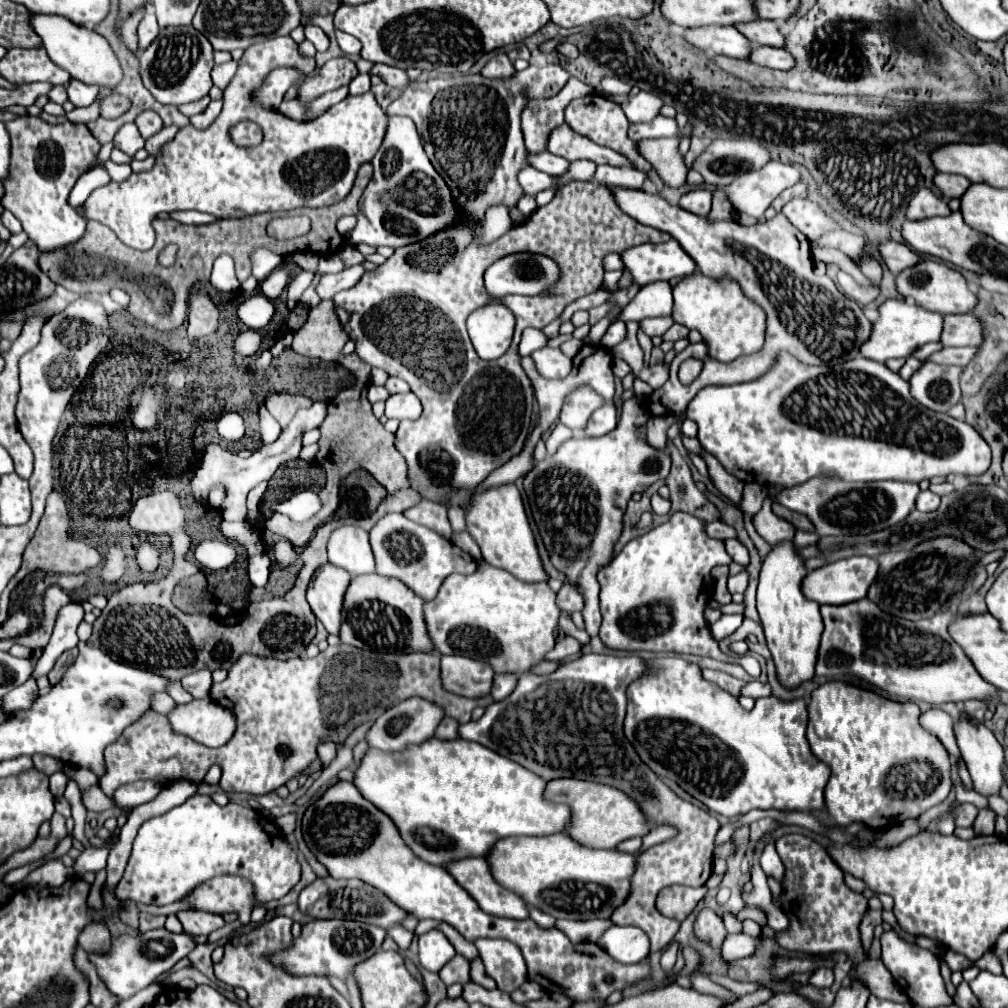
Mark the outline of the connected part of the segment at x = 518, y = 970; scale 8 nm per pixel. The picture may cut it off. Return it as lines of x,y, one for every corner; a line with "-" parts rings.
476,940
476,948
486,966
488,976
498,984
498,990
512,994
518,990
526,978
526,964
520,948
508,940

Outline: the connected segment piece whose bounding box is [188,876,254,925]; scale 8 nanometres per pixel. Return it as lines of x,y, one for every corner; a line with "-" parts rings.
220,876
220,880
208,880
204,888
196,888
188,898
196,906
196,910
208,910
214,914
236,912
241,924
250,922
252,900
248,900
248,884
244,880
236,880
236,876

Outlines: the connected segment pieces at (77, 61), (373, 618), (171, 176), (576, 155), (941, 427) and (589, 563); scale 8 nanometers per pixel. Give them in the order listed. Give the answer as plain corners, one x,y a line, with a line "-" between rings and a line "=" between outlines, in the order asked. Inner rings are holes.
34,14
32,24
34,24
36,32
40,32
44,48
56,66
64,68
66,72
70,72
72,78
76,78
84,84
94,84
98,88
116,90
116,86
122,80
122,66
120,66
116,52
112,50
108,40
104,40
104,36
100,36
98,32
94,32
90,28
80,28
80,26
72,24
70,20
64,20
64,16
=
378,574
358,576
352,580
344,596
340,640
360,650
374,650
382,654
412,654
432,652
434,644
426,630
424,600
396,578
=
263,36
258,44
246,48
244,56
240,58
238,74
230,82
224,94
224,108
220,116
204,130
194,128
192,124
178,130
176,138
164,146
160,158
156,156
156,164
150,172
132,174
126,182
110,182
102,188
96,188
84,203
85,215
110,226
116,236
136,250
148,250
156,242
156,232
152,228
152,220
160,213
171,213
176,210
198,210
214,214
216,218
244,218
262,212
278,212
278,210
294,210
302,206
322,208
334,202
340,202
350,192
356,172
364,162
370,162
376,150
382,144
384,130
386,130
386,112
378,106
372,92
364,92
360,96
348,96
322,116
310,122
296,122
286,118
276,110
264,110
252,102
251,94
259,88
266,76
278,67
298,68
305,74
311,73
315,67
315,58
302,58
298,54
298,44
290,36
-
252,120
264,130
264,142
252,148
238,148
230,136
228,128
242,122
=
562,124
560,128
556,128
550,134
550,142
548,142
548,152
558,154
570,162
580,160
580,158
588,158
594,160
596,164
610,164
610,166
628,166
634,168
634,164
624,158
622,154
598,146
592,140
588,140
586,136
580,136
576,132
572,132
572,128
568,128
566,124
=
780,354
776,368
760,380
702,388
692,404
688,404
686,416
700,428
700,444
718,458
726,472
742,482
784,488
804,484
816,476
840,478
844,482
920,482
924,478
930,480
934,476
948,474
982,474
990,466
990,448
970,424
920,406
912,398
910,384
906,380
886,364
864,356
832,368
806,366
788,354
=
640,398
624,402
618,428
600,438
570,438
554,454
524,476
524,490
542,540
550,552
552,564
562,570
584,594
586,632
594,638
600,630
600,604
596,572
612,558
614,542
622,530
622,516
634,492
644,492
652,482
664,480
670,472
670,456
638,440
636,428
648,420

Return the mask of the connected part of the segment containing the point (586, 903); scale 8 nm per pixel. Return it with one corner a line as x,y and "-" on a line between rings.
566,832
550,834
550,836
512,836
508,840
500,840
496,848
492,848
492,856
488,856
488,864
492,868
492,876
500,878
508,890
518,892
530,906
566,920
610,920
612,912
622,906
630,894
632,876
638,868
638,856
626,854
620,850
598,850
584,846
572,840

